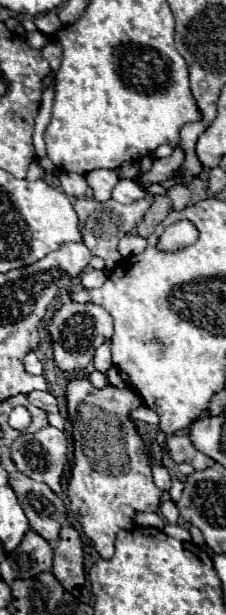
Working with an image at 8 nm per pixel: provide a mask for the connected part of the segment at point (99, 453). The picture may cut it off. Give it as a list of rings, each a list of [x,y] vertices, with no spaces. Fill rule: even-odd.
[[[86,375],[70,379],[66,385],[66,409],[74,439],[74,465],[68,475],[70,511],[78,519],[84,535],[94,543],[102,559],[110,559],[114,555],[116,533],[120,529],[130,529],[132,519],[138,511],[158,511],[162,497],[162,489],[158,489],[152,479],[152,465],[146,455],[146,445],[138,433],[136,423],[130,419],[130,411],[134,411],[136,407],[140,407],[140,401],[134,391],[118,389],[112,385],[96,389]]]

